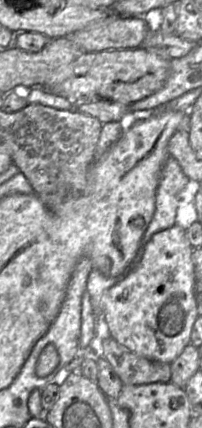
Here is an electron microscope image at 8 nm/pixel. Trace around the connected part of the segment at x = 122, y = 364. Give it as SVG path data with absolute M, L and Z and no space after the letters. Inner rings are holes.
M112 337L103 341L103 349L102 357L110 363L124 385L171 381L170 363L136 355Z

